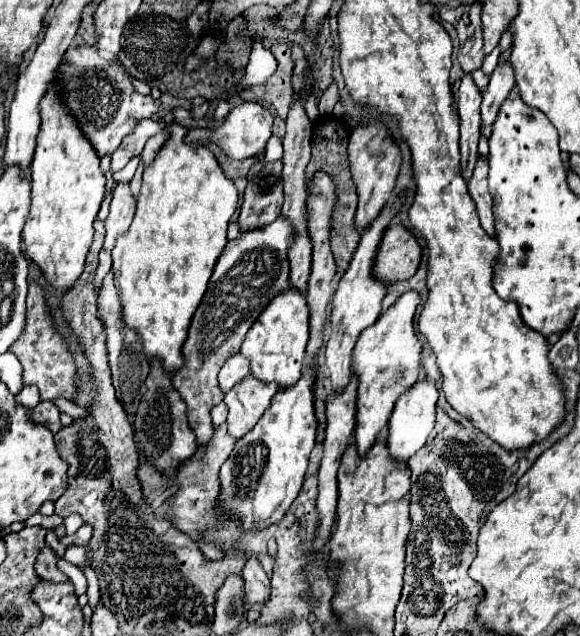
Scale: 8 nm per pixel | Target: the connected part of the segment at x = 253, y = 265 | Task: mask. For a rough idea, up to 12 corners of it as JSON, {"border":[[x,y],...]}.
{"border":[[278,217],[228,241],[190,323],[182,391],[198,445],[216,379],[288,289],[296,231]]}

